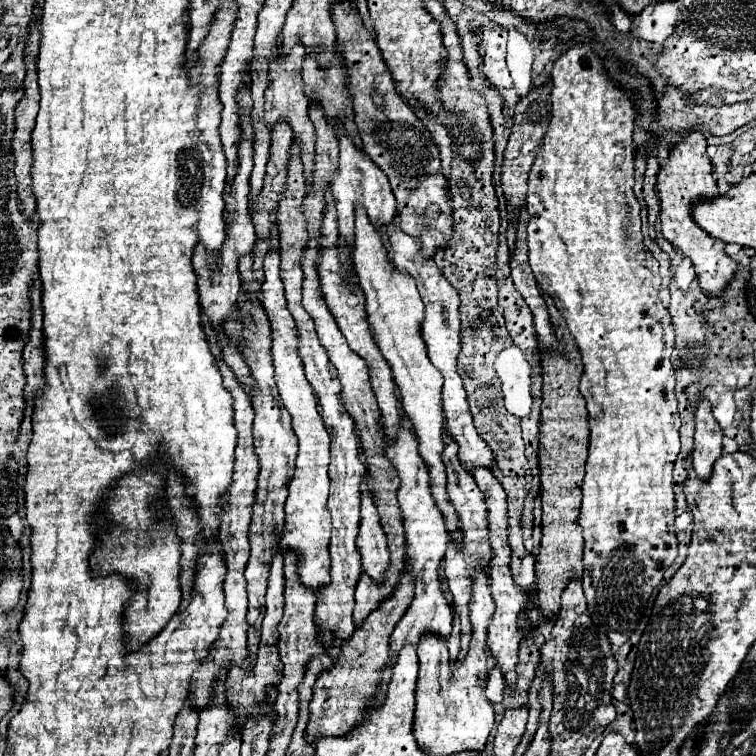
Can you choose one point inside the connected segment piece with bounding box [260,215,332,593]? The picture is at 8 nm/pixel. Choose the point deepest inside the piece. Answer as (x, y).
(307, 531)

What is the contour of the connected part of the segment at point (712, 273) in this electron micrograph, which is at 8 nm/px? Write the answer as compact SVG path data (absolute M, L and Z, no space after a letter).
M702 131L688 133L680 143L676 143L668 155L668 161L660 167L656 177L656 189L660 199L660 221L662 221L662 233L664 237L678 247L686 257L692 259L700 287L708 295L720 295L722 287L732 279L736 263L724 253L724 241L712 239L704 229L700 229L692 215L692 203L698 199L712 199L718 197L716 181L712 179L712 163L706 155L706 139Z

